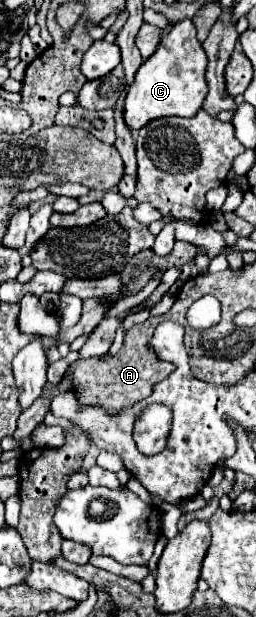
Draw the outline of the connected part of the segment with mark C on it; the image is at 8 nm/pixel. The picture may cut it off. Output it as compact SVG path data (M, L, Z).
M182 20L174 24L174 28L162 38L158 50L148 60L144 60L142 68L134 76L134 82L126 90L124 98L126 126L134 132L156 118L196 116L208 92L208 84L204 84L204 68L206 56L202 44L196 38L196 28L192 20Z

